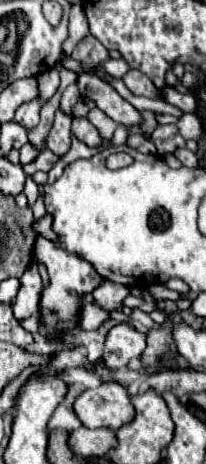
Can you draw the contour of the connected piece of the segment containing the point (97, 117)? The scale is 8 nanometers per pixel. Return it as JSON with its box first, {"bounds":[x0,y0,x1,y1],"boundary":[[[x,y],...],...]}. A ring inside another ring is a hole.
{"bounds":[86,109,116,141],"boundary":[[[90,109],[88,115],[86,115],[86,119],[100,131],[100,135],[102,135],[106,141],[112,139],[112,135],[114,135],[114,131],[116,131],[116,123],[114,123],[104,111],[100,111],[100,109]]]}

